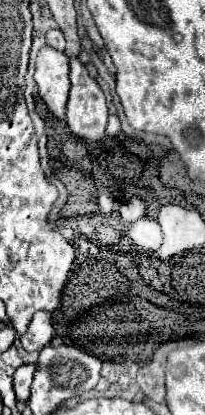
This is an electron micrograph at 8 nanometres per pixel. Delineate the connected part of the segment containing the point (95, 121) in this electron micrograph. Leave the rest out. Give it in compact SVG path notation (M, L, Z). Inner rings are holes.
M71 59L71 91L67 123L73 135L87 141L101 141L107 127L107 103L99 83L89 77L79 59Z

